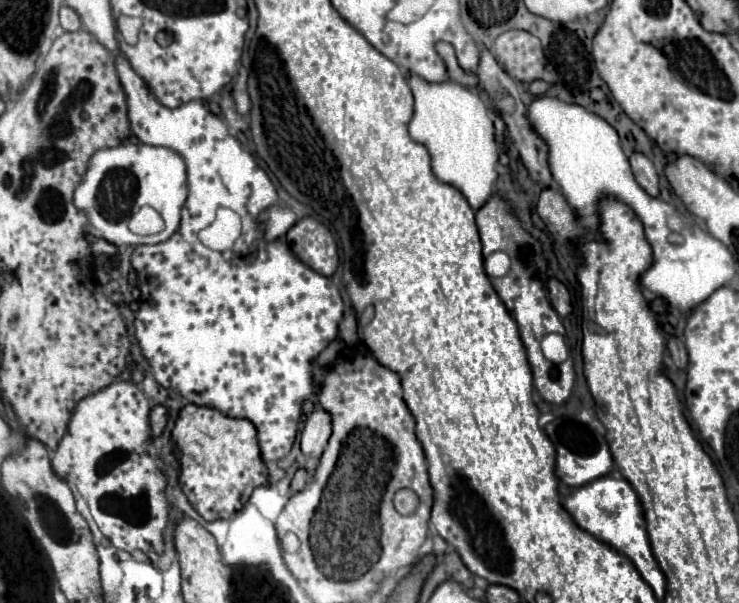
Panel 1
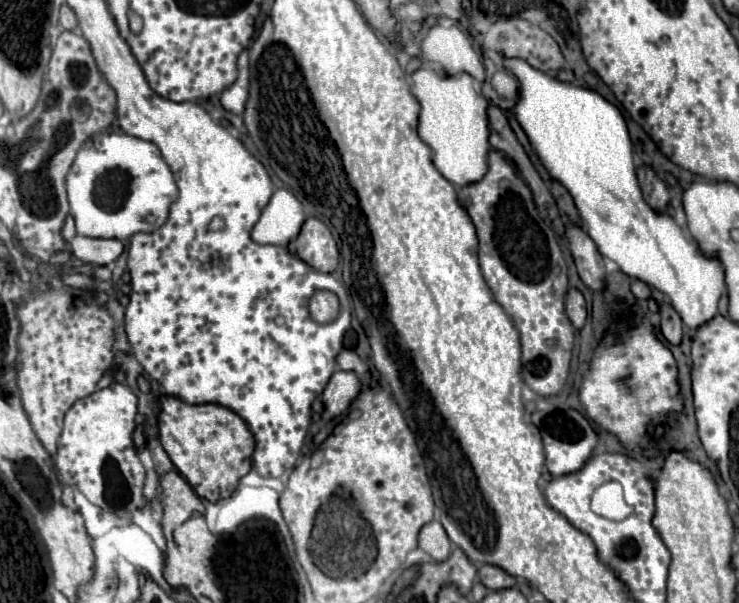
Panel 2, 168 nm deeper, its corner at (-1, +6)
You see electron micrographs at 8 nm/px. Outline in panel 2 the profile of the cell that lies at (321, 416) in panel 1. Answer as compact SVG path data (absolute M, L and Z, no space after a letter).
M337 370L323 390L325 410L321 418L331 420L333 416L341 416L349 408L351 400L359 394L359 390L361 390L361 380L353 372Z

